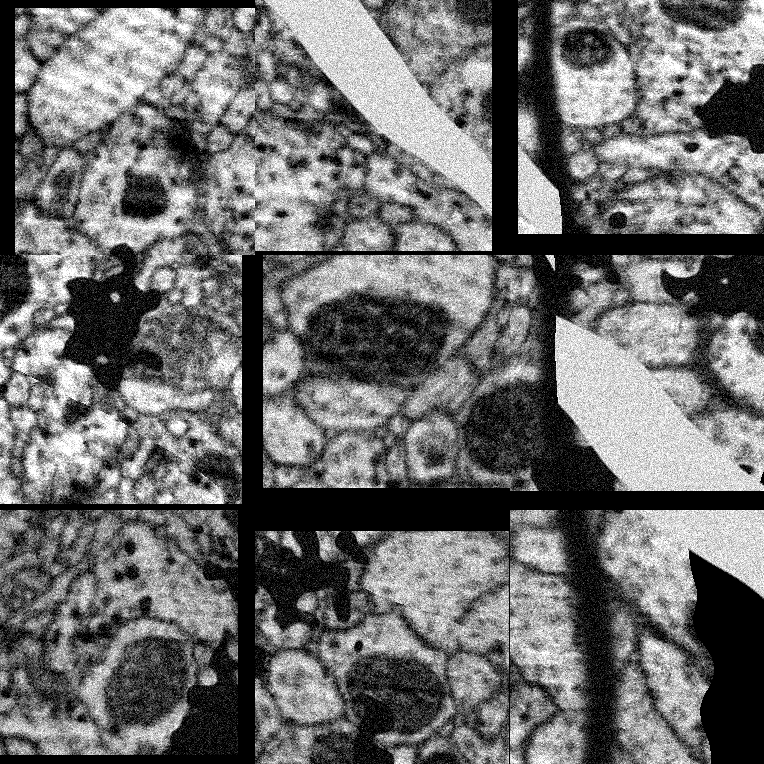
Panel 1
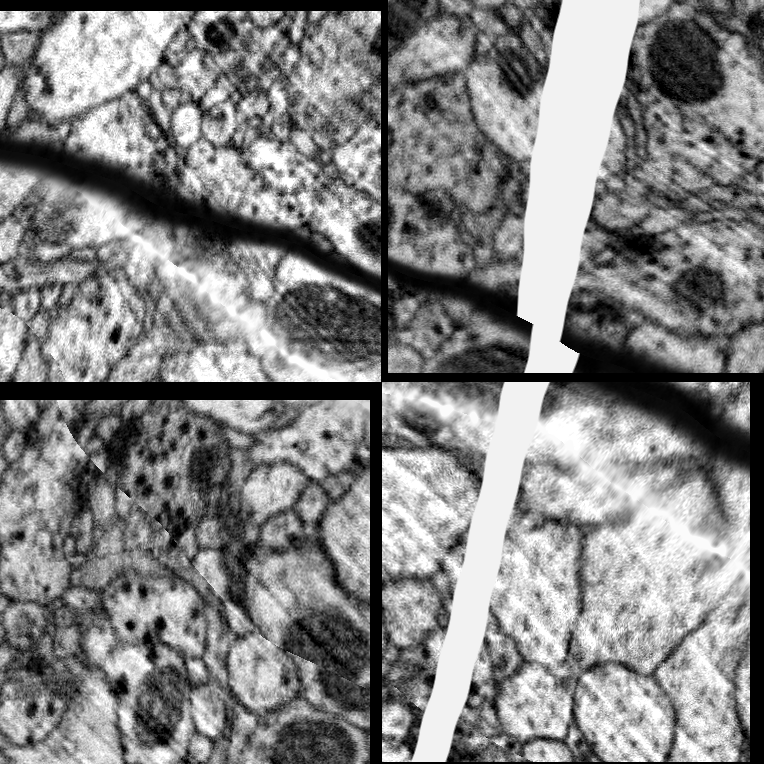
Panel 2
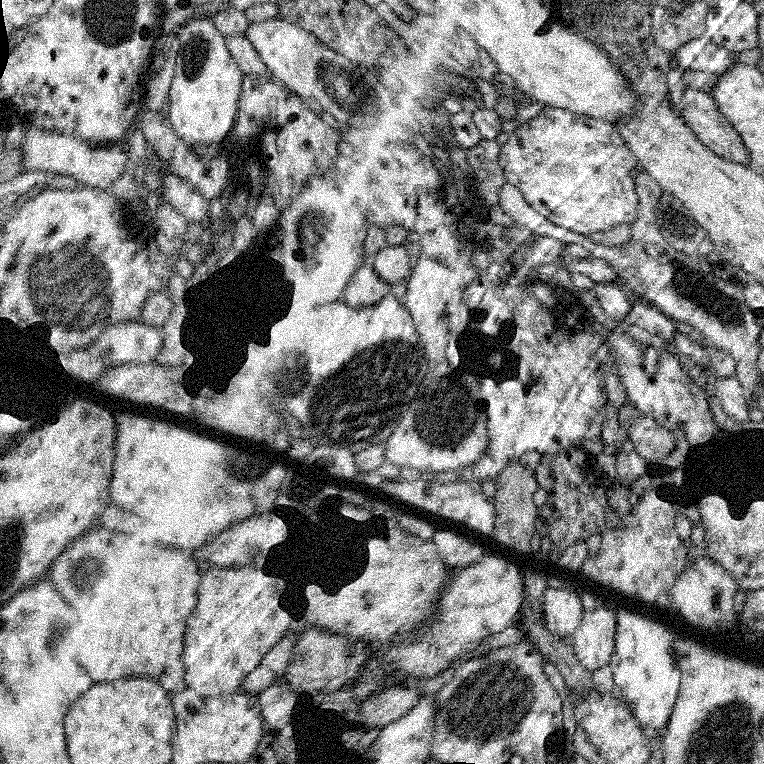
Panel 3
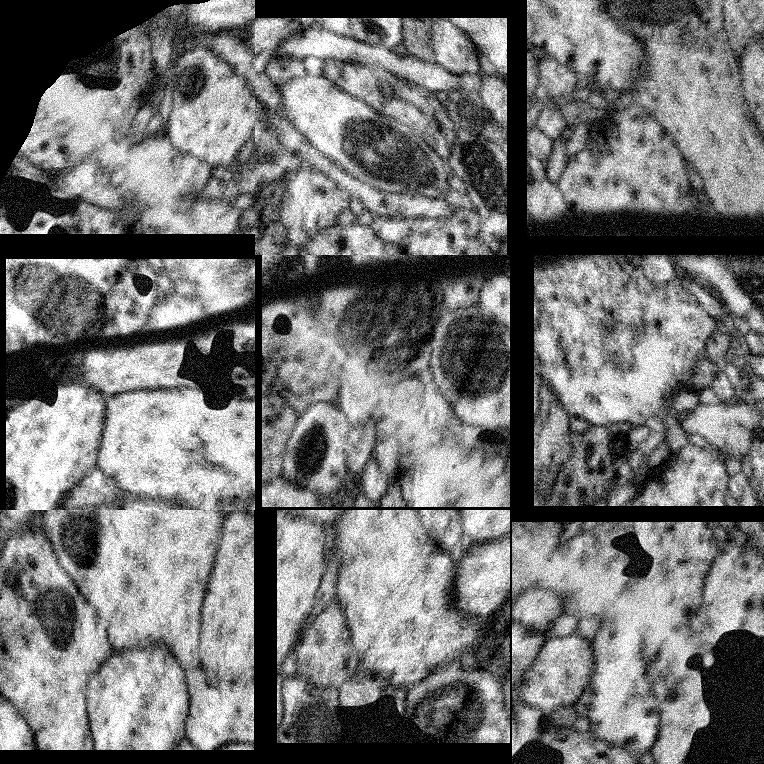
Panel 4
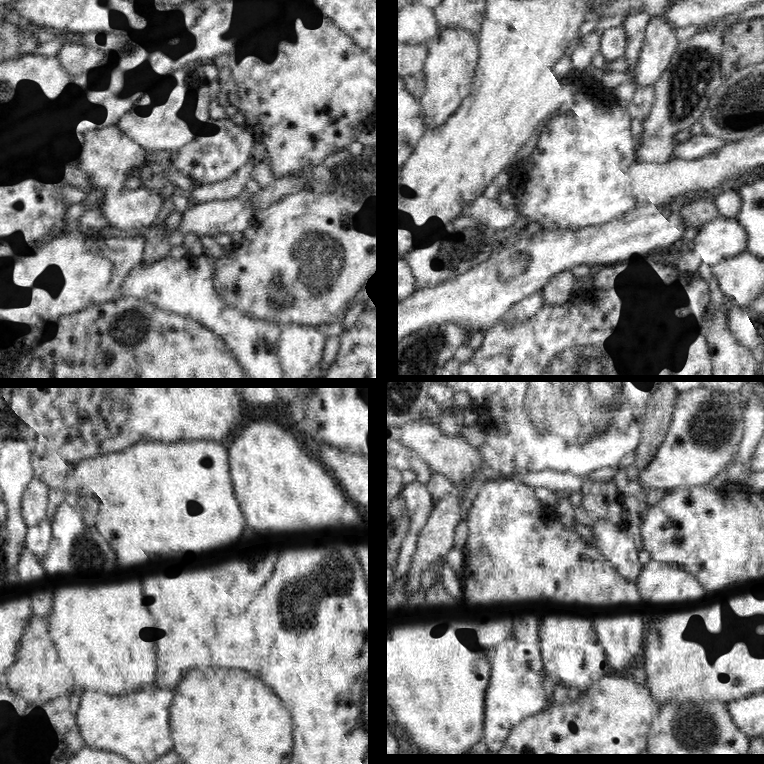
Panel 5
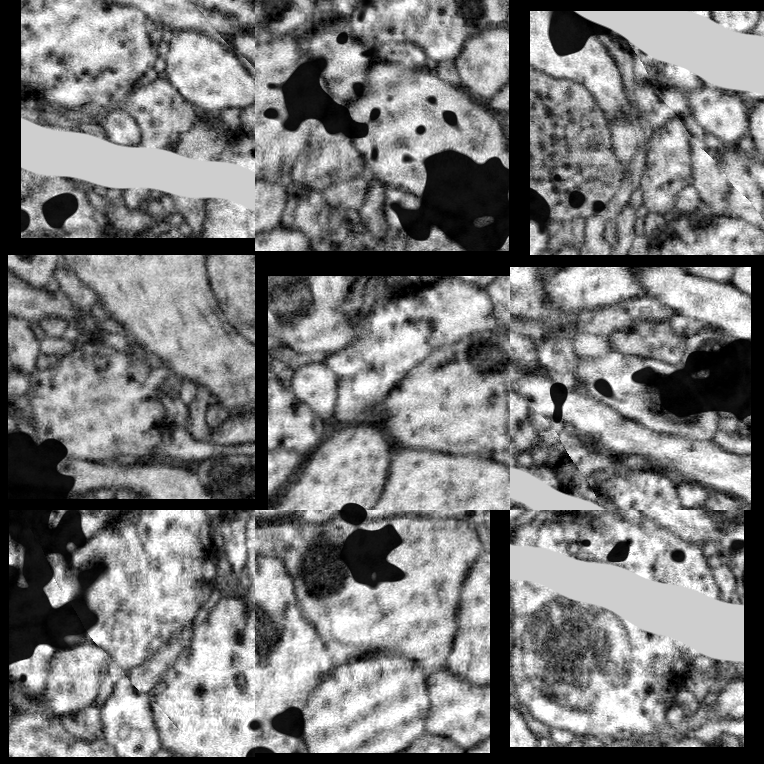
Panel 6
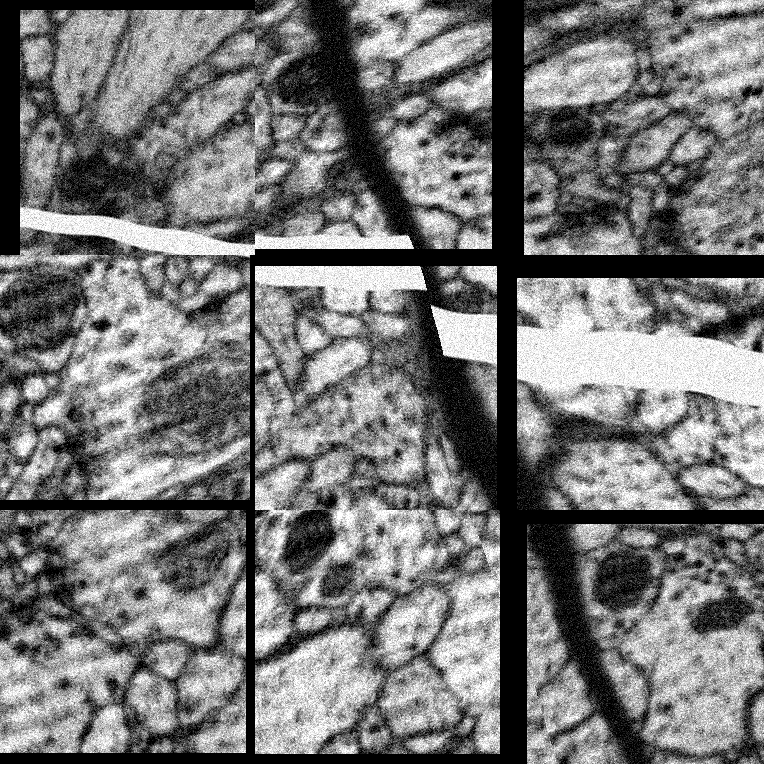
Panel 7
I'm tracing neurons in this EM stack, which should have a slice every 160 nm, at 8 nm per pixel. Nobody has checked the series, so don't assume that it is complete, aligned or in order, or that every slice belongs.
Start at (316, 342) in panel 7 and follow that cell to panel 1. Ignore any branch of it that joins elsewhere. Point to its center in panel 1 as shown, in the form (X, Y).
(279, 364)

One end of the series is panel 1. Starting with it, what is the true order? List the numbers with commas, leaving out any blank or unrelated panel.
1, 2, 3, 4, 5, 6, 7

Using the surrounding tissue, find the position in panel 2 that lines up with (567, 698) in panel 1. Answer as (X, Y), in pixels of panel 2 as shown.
(543, 648)

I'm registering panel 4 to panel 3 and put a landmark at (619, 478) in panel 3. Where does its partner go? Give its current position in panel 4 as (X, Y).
(654, 448)

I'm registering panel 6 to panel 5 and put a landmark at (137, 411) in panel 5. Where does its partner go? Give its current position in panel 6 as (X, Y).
(468, 422)

